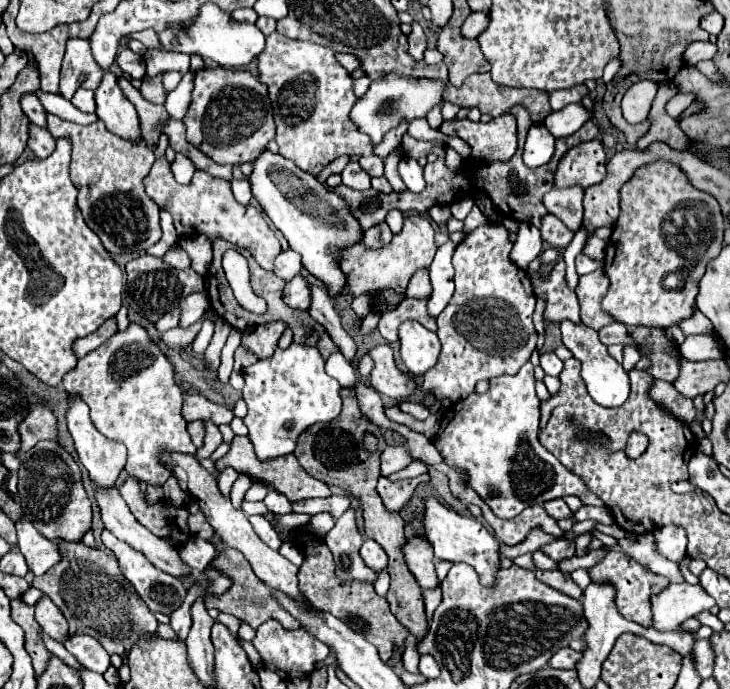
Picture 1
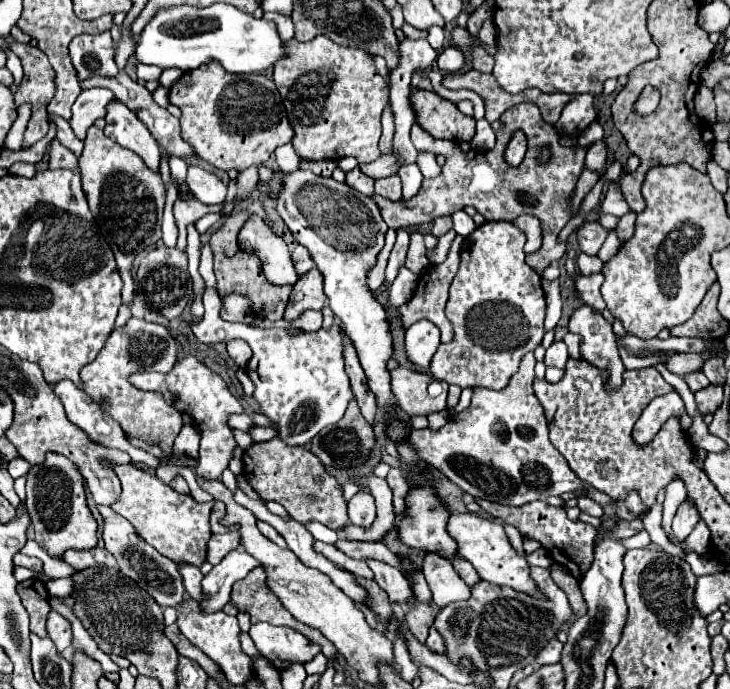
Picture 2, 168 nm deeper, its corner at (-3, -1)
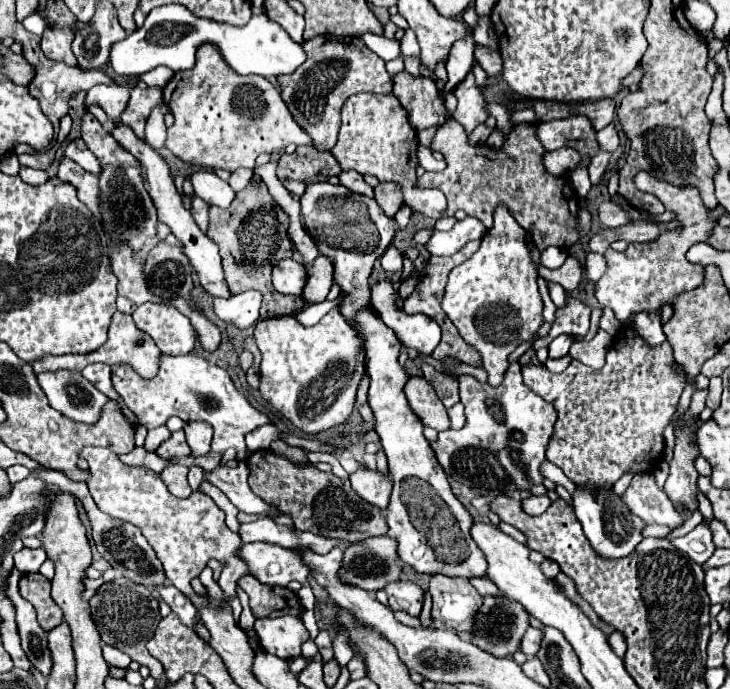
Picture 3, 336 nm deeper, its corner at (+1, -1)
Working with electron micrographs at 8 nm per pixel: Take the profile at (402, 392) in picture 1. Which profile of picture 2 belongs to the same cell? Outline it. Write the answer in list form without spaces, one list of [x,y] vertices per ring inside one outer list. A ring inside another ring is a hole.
[[[403,366],[389,372],[391,374],[391,390],[397,398],[397,406],[407,412],[409,416],[421,414],[427,416],[431,412],[445,410],[447,400],[447,384],[443,384],[443,392],[439,396],[429,396],[429,384],[433,382],[433,376],[425,372],[407,370]]]

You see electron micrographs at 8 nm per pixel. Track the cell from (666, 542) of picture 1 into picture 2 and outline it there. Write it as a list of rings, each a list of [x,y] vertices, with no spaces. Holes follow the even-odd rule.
[[[683,502],[673,518],[673,536],[675,540],[683,542],[695,528],[695,524],[699,522],[699,514],[695,512],[695,508],[691,508],[691,502]]]

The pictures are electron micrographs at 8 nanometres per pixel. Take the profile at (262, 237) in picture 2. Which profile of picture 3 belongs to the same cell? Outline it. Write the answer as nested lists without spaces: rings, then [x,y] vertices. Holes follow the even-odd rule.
[[[291,258],[281,260],[277,264],[277,268],[273,270],[273,286],[281,294],[303,296],[305,280],[307,280],[305,266],[299,264],[299,262],[295,262],[295,260],[291,260]]]

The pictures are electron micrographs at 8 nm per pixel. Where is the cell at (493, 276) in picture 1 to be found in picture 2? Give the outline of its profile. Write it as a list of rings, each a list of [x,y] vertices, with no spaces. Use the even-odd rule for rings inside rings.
[[[485,222],[465,238],[461,246],[461,266],[451,282],[449,302],[445,308],[445,314],[453,324],[455,336],[451,342],[439,344],[431,360],[429,370],[435,380],[457,384],[461,388],[483,386],[501,390],[517,372],[519,360],[541,344],[541,338],[545,334],[545,292],[541,286],[541,276],[525,262],[523,244],[525,234],[511,222]]]

